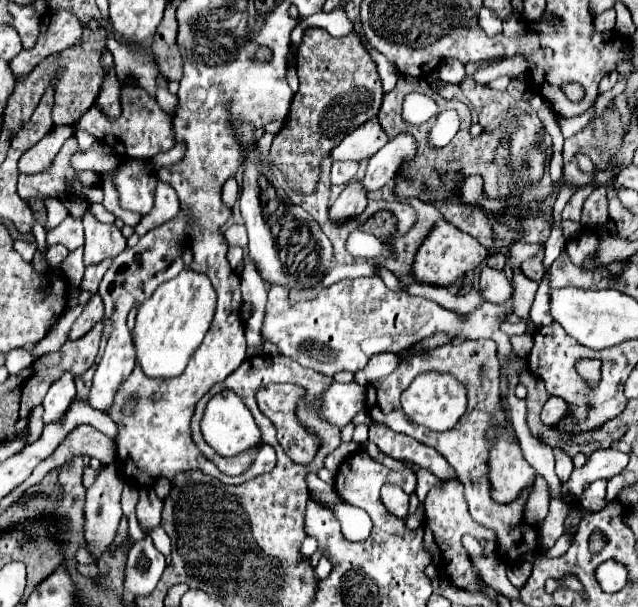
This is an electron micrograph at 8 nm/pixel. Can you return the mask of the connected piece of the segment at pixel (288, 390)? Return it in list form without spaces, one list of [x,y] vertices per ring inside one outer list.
[[[269,384],[263,390],[257,392],[257,404],[259,408],[265,412],[265,416],[275,424],[277,428],[277,438],[279,444],[285,448],[285,452],[291,456],[293,462],[302,462],[303,464],[311,464],[313,458],[317,456],[319,448],[321,448],[321,440],[315,435],[310,434],[309,430],[299,422],[295,408],[297,402],[305,396],[305,388],[297,386],[297,384]]]

